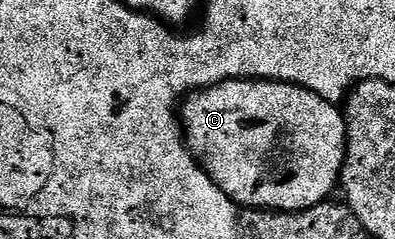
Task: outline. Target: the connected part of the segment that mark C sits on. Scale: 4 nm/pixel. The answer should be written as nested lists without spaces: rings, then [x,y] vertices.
[[[231,78],[228,82],[222,82],[216,86],[210,86],[207,90],[197,90],[194,94],[187,95],[181,106],[181,125],[185,135],[187,149],[195,157],[196,163],[202,166],[205,173],[212,178],[229,196],[229,200],[239,208],[253,210],[285,210],[294,212],[308,210],[314,206],[328,201],[332,197],[331,189],[338,187],[343,172],[343,157],[347,151],[347,123],[343,111],[336,103],[321,100],[313,92],[309,92],[300,86],[294,86],[288,82],[264,82],[258,78]]]

